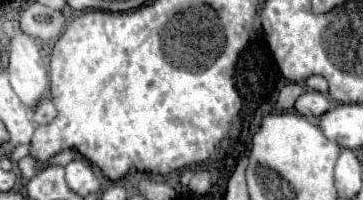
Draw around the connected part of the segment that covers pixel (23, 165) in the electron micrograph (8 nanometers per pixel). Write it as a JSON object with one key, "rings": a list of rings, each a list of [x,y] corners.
{"rings":[[[24,156],[20,162],[18,162],[18,168],[20,168],[20,174],[24,180],[30,180],[38,174],[40,170],[40,162],[34,158],[34,156]]]}

